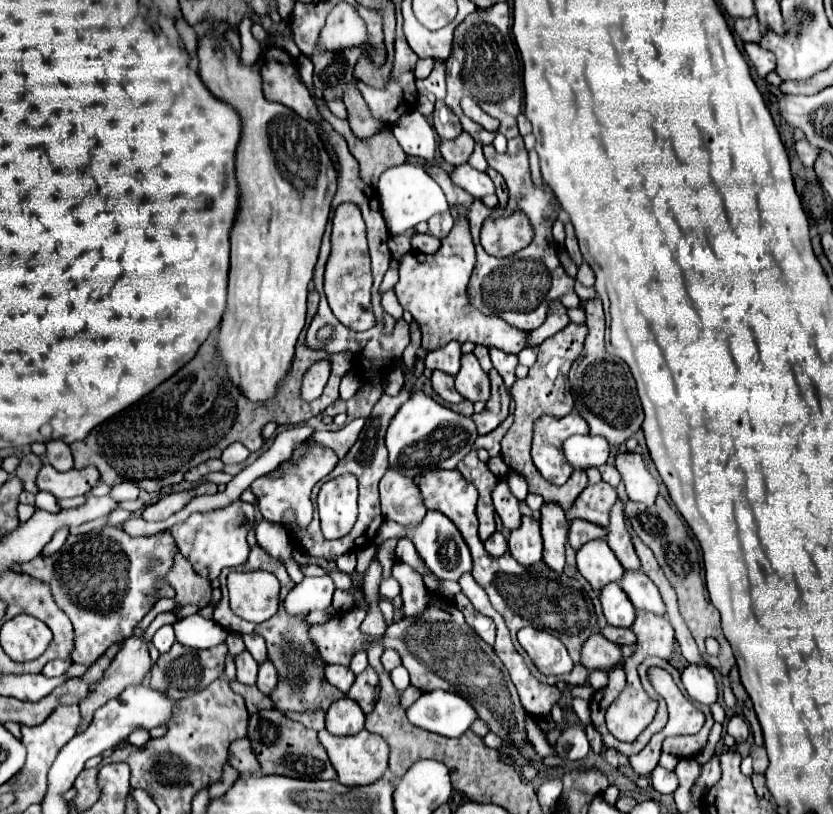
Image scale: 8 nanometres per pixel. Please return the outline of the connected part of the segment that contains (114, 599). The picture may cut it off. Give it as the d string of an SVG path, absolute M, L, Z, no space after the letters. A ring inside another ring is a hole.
M104 526L100 532L68 536L54 558L38 556L24 564L20 572L50 584L56 602L74 624L73 662L92 664L112 644L130 638L138 622L160 598L174 598L174 588L164 580L174 564L174 554L176 542L168 530L148 538L132 538L120 528ZM148 556L160 560L160 568L150 574L144 572Z

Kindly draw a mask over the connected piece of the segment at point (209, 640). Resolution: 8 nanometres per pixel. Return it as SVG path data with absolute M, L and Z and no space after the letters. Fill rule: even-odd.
M192 614L188 618L182 618L174 624L176 628L176 640L186 646L186 648L194 648L194 650L206 650L206 648L214 648L218 644L222 644L228 636L228 632L224 632L224 628L220 628L220 624L202 618L200 614Z

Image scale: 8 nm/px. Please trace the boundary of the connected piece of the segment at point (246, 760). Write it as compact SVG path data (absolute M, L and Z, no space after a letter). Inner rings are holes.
M240 738L236 742L230 744L230 752L228 752L228 764L234 766L240 774L254 774L260 772L260 764L258 758L252 750L252 744L248 738Z

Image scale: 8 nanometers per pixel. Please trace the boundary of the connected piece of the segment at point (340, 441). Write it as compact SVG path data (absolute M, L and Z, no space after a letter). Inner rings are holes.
M356 418L350 424L346 424L342 430L336 430L336 432L314 432L314 442L332 448L334 452L338 452L338 458L344 458L344 454L358 440L358 434L360 434L362 426L364 426L364 418Z

